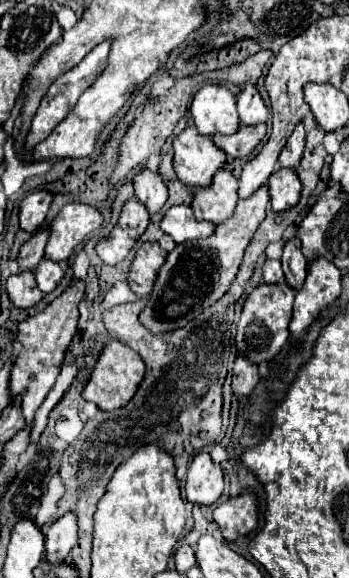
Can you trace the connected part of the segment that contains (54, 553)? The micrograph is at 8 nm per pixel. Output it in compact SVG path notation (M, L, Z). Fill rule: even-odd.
M66 512L50 528L46 536L46 558L58 562L68 558L70 550L78 542L78 516L76 512Z

